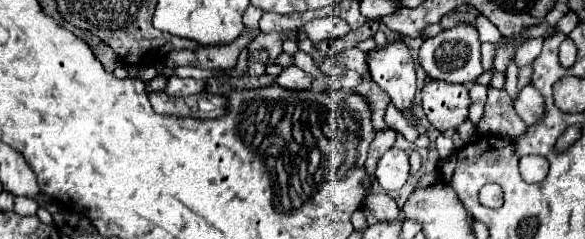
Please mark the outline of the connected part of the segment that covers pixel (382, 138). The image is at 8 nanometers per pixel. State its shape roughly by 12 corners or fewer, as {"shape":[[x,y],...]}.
{"shape":[[376,132],[370,144],[366,170],[374,176],[378,158],[394,146],[398,132]]}

